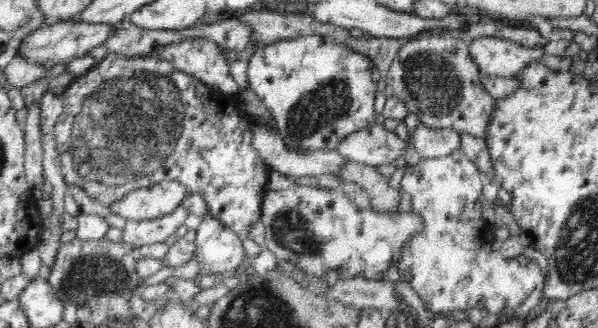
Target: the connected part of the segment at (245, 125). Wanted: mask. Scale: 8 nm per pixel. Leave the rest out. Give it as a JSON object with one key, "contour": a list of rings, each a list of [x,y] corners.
{"contour":[[[107,52],[106,57],[90,68],[85,74],[78,75],[70,83],[61,95],[64,109],[59,115],[54,126],[55,145],[62,163],[64,182],[68,185],[69,198],[79,207],[81,214],[101,214],[105,207],[109,207],[129,192],[139,188],[152,188],[155,184],[165,184],[166,181],[177,181],[188,188],[189,193],[201,194],[207,203],[208,214],[217,219],[229,229],[234,230],[240,237],[246,237],[253,224],[260,222],[261,206],[263,198],[269,192],[269,177],[271,169],[256,152],[253,141],[253,122],[251,115],[243,113],[239,106],[239,96],[236,94],[221,93],[221,91],[210,87],[199,78],[177,70],[167,59],[160,57],[158,53],[143,56],[123,56],[119,52]]]}

